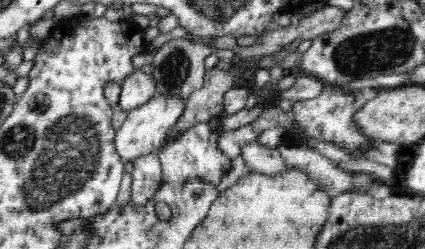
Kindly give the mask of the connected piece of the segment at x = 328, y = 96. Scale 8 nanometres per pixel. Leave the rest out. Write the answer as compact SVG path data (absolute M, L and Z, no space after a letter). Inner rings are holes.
M341 85L334 87L327 87L321 95L313 99L306 99L303 101L296 101L292 103L290 112L285 112L279 106L266 108L257 121L249 123L236 130L225 130L220 132L217 137L219 142L219 150L227 155L229 159L235 159L240 155L239 148L242 148L245 143L252 139L258 139L259 134L265 129L274 129L275 127L283 127L287 139L295 139L295 137L306 137L307 139L317 139L317 141L325 141L325 143L333 143L335 147L339 147L341 151L352 155L353 157L362 157L361 149L365 149L367 145L374 144L371 138L367 138L361 128L357 126L357 122L353 120L355 111L359 111L368 101L365 90L347 90L342 88ZM293 127L301 129L302 134L295 134ZM296 135L296 136L295 136Z

